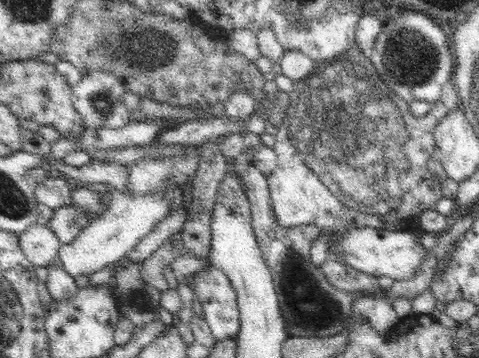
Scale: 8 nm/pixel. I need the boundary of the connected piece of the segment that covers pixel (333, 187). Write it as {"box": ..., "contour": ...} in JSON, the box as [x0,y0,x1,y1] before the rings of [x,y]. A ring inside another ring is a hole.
{"box":[267,41,450,263],"contour":[[[354,41],[344,54],[335,60],[315,62],[312,71],[306,78],[294,83],[293,90],[289,93],[289,106],[285,111],[283,122],[278,126],[275,134],[276,143],[272,148],[277,156],[277,167],[267,176],[271,205],[276,220],[285,229],[294,229],[300,225],[316,225],[321,233],[329,233],[332,240],[330,257],[343,263],[343,259],[337,253],[337,243],[344,233],[352,229],[374,228],[388,231],[414,231],[417,226],[418,215],[424,209],[435,208],[436,201],[443,198],[440,183],[434,180],[428,170],[428,159],[436,157],[436,143],[433,129],[444,119],[450,110],[444,106],[441,100],[430,104],[430,109],[420,117],[414,116],[409,109],[409,103],[402,100],[380,78],[380,74],[372,65],[370,59],[364,56],[360,46]]]}

